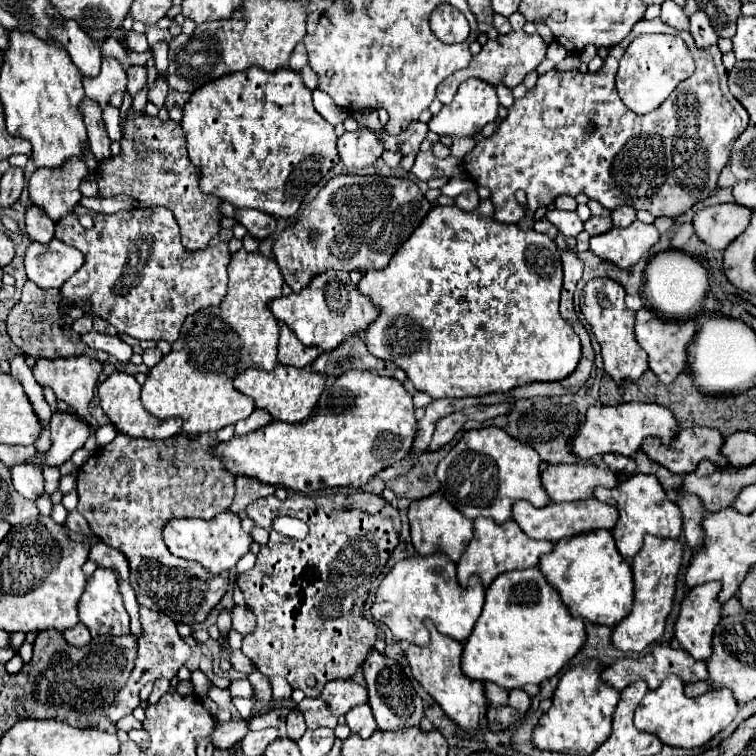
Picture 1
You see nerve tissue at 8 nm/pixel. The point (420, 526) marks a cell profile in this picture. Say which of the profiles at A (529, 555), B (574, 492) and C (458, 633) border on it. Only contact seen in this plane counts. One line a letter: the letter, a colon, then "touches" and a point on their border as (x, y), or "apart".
A: touches (468, 542)
B: apart
C: touches (435, 553)

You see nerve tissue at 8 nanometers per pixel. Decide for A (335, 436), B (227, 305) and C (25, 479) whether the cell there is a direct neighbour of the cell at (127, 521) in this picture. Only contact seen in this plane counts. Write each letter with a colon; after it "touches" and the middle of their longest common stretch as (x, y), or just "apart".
A: touches (222, 460)
B: touches (196, 436)
C: apart

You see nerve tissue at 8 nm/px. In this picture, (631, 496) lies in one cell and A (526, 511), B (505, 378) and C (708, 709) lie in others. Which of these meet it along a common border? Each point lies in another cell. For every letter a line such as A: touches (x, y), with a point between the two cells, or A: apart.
A: touches (611, 506)
B: apart
C: apart

